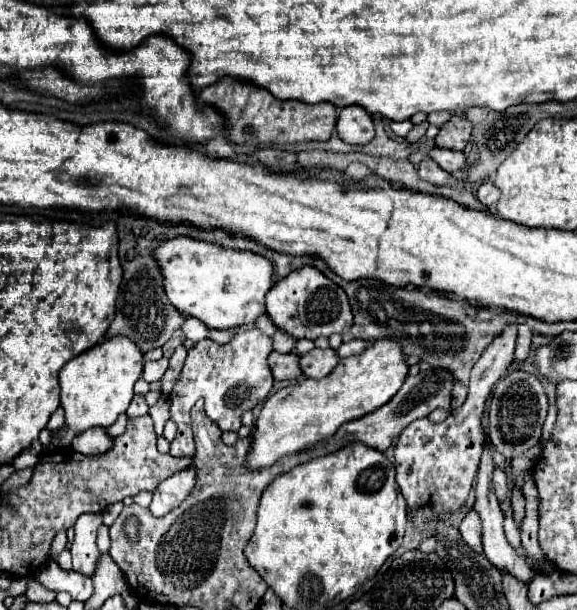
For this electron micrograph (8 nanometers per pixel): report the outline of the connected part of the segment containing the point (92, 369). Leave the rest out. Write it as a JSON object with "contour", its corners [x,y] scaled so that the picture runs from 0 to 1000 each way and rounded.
{"contour":[[[199,551],[168,564],[127,587],[109,600],[102,613],[106,633],[106,666],[113,672],[113,711],[109,728],[123,731],[127,718],[161,698],[192,698],[206,679],[213,679],[231,652],[231,630],[244,620],[248,610],[248,580],[244,574],[217,551]]]}

